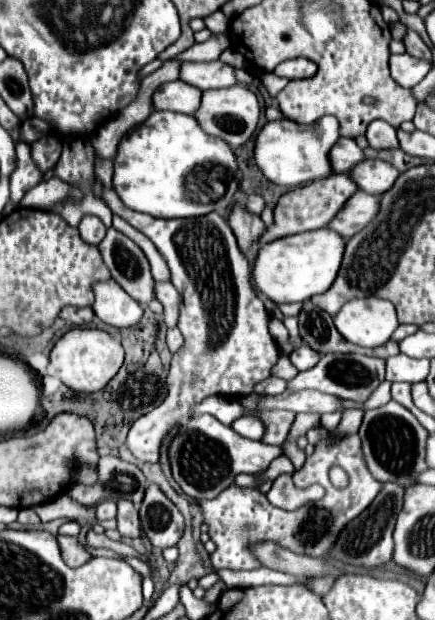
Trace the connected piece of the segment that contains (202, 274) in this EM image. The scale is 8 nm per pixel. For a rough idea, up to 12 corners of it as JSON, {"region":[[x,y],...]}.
{"region":[[101,198],[157,246],[181,294],[161,406],[127,446],[163,438],[213,394],[251,394],[279,346],[249,262],[217,212],[159,220]]}

